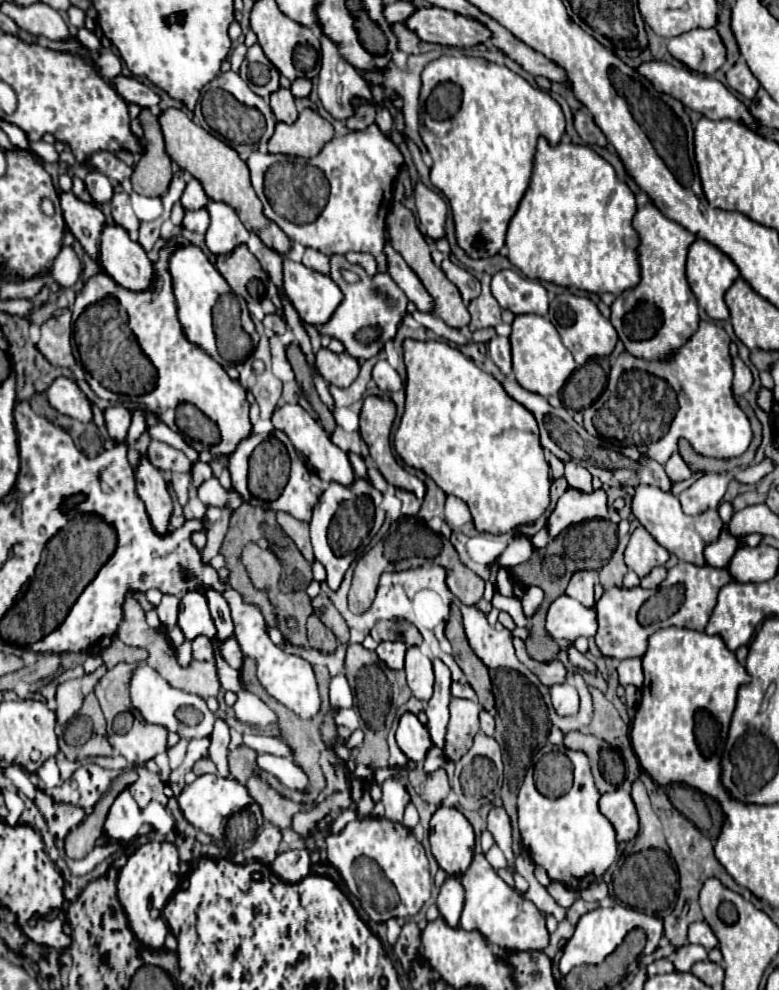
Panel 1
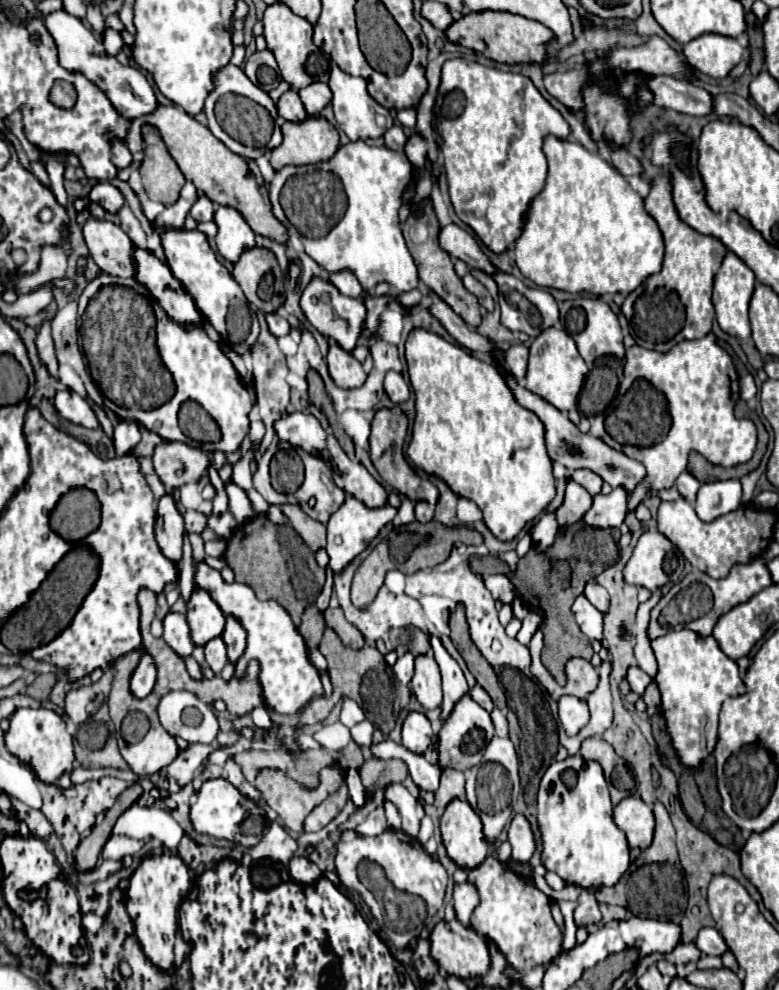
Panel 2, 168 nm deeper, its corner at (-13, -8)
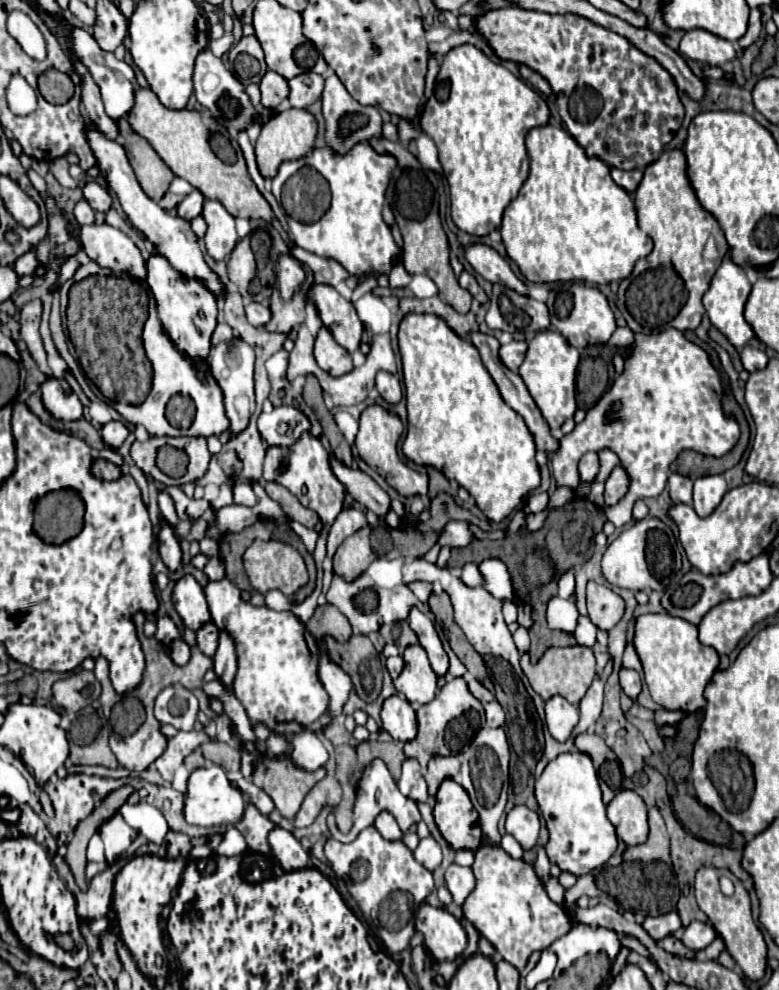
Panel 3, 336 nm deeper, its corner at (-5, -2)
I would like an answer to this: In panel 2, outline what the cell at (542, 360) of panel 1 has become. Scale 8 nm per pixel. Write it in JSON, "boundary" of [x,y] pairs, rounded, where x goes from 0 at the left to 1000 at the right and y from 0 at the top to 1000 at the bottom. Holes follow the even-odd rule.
{"boundary":[[[709,330],[693,336],[680,351],[673,391],[678,391],[678,395],[683,395],[685,399],[693,399],[701,407],[709,407],[716,415],[732,415],[734,411],[739,411],[739,403],[747,393],[752,377],[755,377],[755,371],[745,361],[734,340],[727,334]]]}

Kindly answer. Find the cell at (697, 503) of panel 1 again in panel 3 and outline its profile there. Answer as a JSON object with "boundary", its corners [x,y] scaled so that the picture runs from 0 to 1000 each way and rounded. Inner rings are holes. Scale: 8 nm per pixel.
{"boundary":[[[906,480],[891,486],[891,516],[896,522],[911,520],[935,496],[929,480]]]}

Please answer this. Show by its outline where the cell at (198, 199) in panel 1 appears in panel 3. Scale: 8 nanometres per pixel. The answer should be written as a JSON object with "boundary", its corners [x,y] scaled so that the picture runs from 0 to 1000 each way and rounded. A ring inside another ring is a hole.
{"boundary":[[[249,191],[244,197],[239,197],[236,201],[234,201],[234,205],[228,207],[228,217],[234,219],[234,221],[241,221],[241,223],[246,223],[249,219],[254,219],[257,215],[259,215],[259,207],[262,207],[262,197],[254,193],[254,191]]]}

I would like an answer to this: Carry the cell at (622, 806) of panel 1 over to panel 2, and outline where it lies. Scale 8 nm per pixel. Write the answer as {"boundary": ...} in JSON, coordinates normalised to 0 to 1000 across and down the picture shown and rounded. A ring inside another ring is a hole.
{"boundary":[[[816,803],[798,807],[787,816],[787,829],[804,841],[809,856],[829,858],[840,843],[840,821]]]}

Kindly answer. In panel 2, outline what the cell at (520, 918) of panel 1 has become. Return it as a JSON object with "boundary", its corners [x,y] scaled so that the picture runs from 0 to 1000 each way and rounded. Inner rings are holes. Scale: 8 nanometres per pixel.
{"boundary":[[[626,864],[614,876],[601,880],[601,890],[616,900],[616,914],[608,918],[603,934],[611,942],[632,948],[657,977],[680,981],[691,975],[703,975],[719,965],[724,951],[721,936],[709,928],[706,908],[678,886],[660,882],[634,864]]]}

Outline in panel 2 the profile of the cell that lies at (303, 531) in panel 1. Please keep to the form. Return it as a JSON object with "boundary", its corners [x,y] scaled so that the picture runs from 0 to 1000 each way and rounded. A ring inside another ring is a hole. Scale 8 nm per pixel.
{"boundary":[[[359,510],[359,514],[370,520],[372,530],[383,536],[383,540],[393,546],[393,551],[406,557],[411,553],[418,553],[418,530],[395,522],[383,510]]]}

